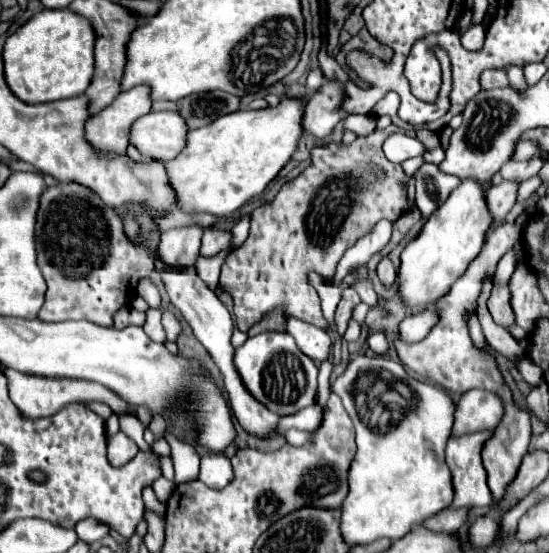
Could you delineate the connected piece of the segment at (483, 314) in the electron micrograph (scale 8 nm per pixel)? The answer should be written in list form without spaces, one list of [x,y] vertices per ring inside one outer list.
[[[484,279],[482,281],[482,291],[480,291],[480,297],[478,297],[478,303],[476,303],[476,309],[478,309],[478,319],[480,319],[480,325],[482,325],[482,331],[484,331],[484,337],[486,341],[490,341],[490,345],[500,351],[502,355],[506,355],[508,359],[516,359],[522,355],[522,349],[518,347],[518,343],[512,339],[510,333],[506,333],[502,327],[498,327],[488,309],[486,309],[486,301],[490,297],[490,291],[492,291],[492,281],[490,279]]]

